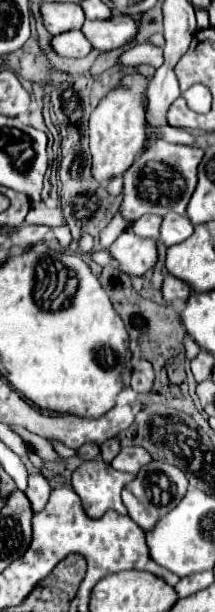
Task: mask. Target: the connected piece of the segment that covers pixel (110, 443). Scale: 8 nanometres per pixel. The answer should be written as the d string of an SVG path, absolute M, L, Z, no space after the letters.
M117 437L107 439L107 441L101 445L101 459L103 459L105 463L111 463L111 461L117 457L119 449L121 449L121 443L119 443Z

